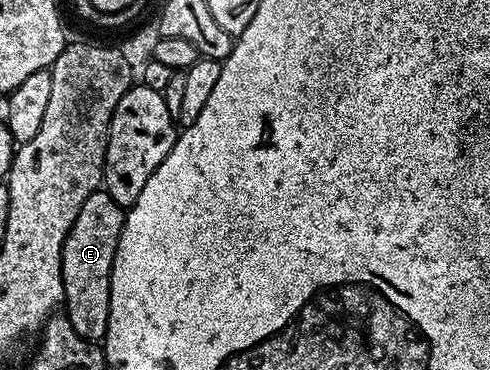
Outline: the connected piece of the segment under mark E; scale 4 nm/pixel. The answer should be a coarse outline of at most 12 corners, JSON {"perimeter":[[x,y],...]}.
{"perimeter":[[100,188],[63,245],[65,317],[102,343],[124,207]]}

